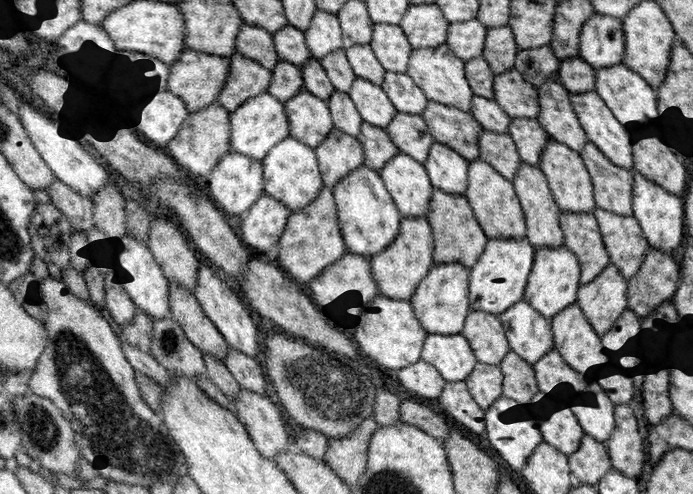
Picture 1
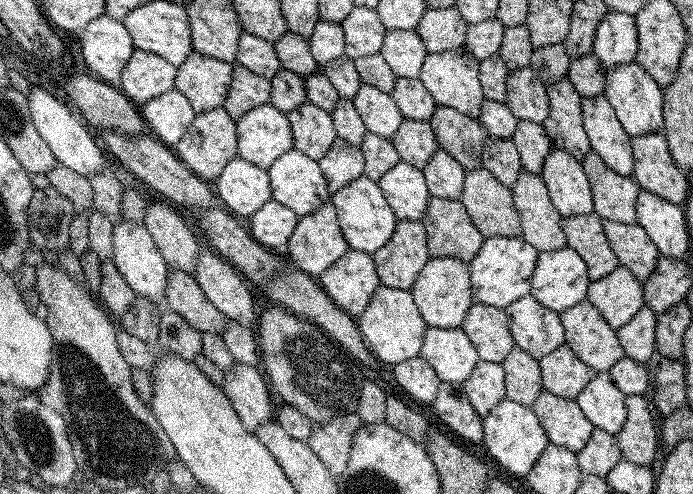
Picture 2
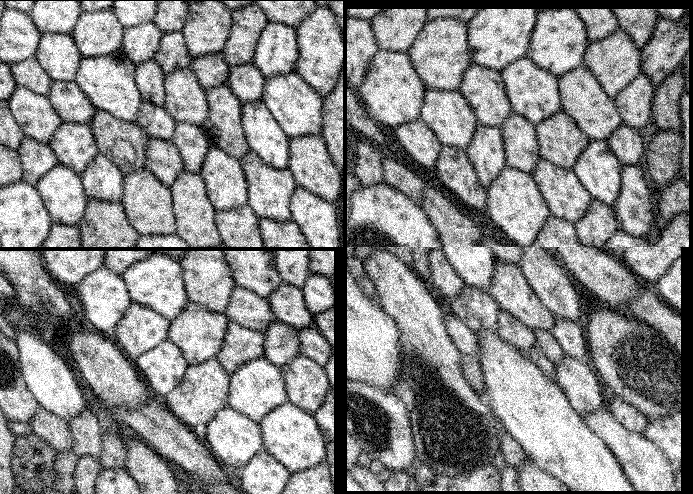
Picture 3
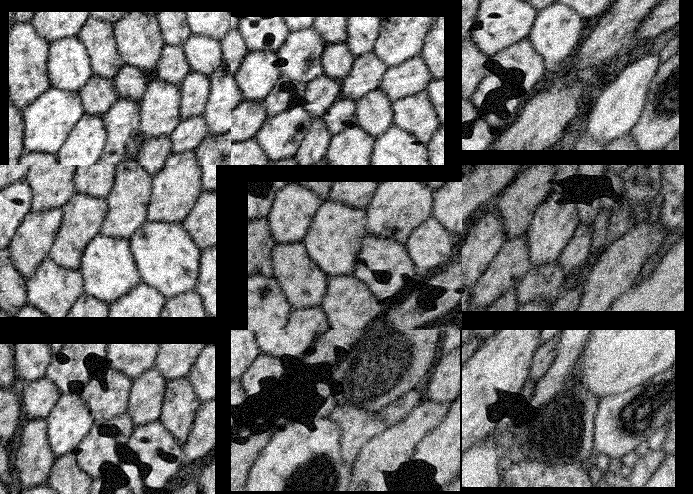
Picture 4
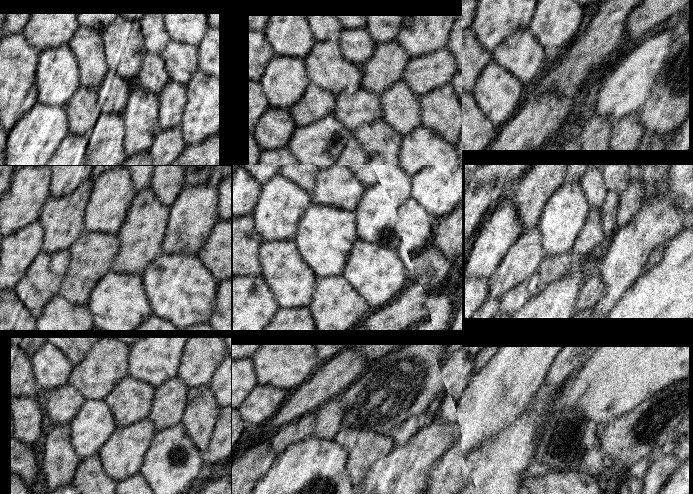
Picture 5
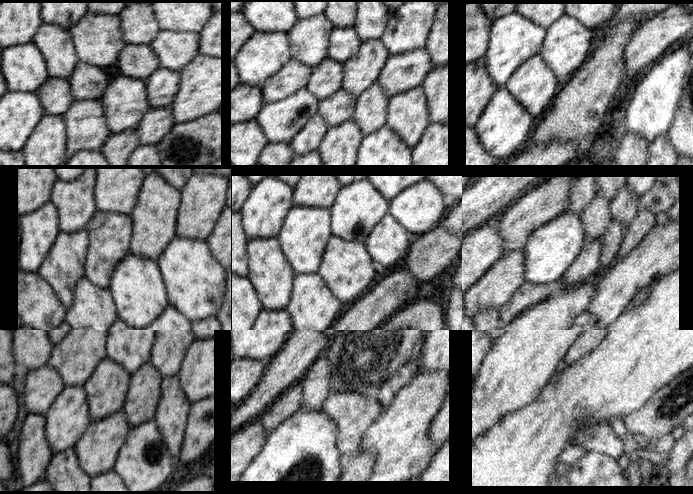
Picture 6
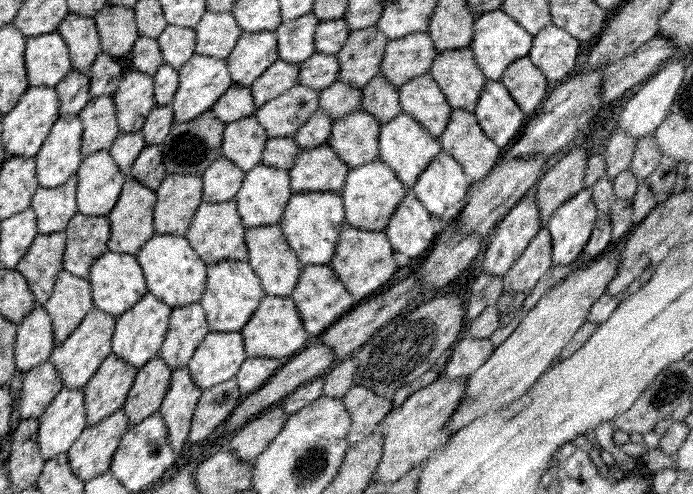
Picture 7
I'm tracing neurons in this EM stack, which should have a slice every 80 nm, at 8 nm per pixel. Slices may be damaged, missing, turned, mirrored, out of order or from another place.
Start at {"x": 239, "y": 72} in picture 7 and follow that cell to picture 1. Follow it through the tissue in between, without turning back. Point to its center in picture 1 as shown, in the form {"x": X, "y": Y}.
{"x": 389, "y": 45}

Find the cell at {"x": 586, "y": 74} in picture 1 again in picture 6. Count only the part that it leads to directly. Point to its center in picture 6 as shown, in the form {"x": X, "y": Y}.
{"x": 55, "y": 96}

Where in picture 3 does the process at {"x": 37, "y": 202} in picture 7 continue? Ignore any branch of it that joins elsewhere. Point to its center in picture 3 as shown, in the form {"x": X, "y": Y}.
{"x": 268, "y": 189}

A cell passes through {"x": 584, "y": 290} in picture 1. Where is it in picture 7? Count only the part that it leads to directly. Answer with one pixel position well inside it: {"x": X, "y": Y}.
{"x": 71, "y": 298}

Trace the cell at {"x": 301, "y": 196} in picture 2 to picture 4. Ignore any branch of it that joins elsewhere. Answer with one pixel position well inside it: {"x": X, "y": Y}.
{"x": 401, "y": 204}

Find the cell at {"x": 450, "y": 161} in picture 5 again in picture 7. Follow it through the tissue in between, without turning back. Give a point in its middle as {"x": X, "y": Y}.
{"x": 406, "y": 146}

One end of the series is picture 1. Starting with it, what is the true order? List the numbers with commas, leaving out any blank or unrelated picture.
1, 2, 3, 4, 5, 6, 7

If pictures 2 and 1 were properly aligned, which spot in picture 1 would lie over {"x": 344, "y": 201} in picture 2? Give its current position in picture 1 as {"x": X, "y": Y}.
{"x": 347, "y": 196}

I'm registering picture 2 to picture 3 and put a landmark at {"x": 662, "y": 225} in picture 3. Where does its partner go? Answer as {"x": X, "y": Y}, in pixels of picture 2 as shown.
{"x": 671, "y": 454}

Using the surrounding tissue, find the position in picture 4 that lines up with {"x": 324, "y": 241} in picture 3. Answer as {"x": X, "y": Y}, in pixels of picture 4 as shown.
{"x": 1, "y": 228}

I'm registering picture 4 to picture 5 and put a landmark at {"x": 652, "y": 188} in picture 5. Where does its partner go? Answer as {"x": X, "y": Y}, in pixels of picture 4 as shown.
{"x": 649, "y": 194}

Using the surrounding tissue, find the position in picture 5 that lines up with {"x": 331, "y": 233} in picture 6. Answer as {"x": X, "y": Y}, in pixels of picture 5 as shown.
{"x": 353, "y": 238}

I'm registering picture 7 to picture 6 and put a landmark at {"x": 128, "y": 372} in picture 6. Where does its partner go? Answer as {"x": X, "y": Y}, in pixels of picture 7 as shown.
{"x": 138, "y": 366}

